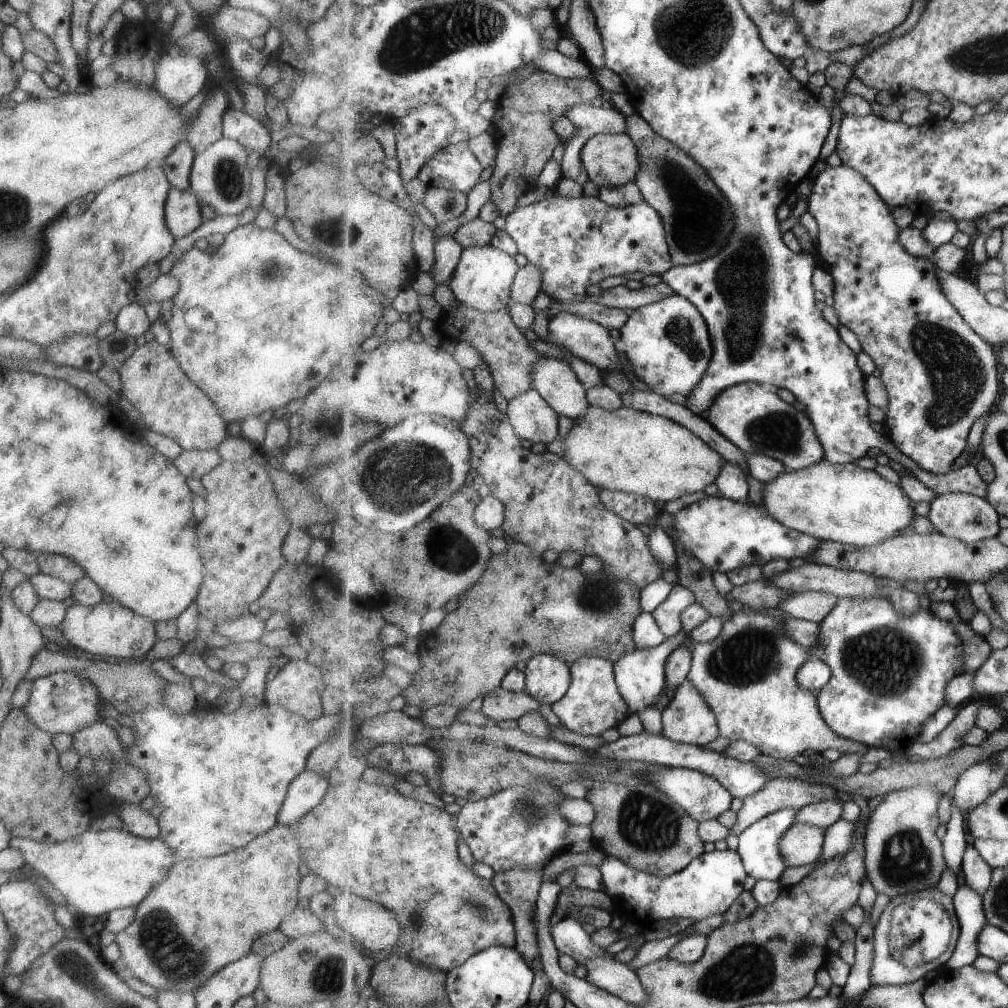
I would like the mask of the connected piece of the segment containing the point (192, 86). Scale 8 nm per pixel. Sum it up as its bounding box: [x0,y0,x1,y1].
[153,54,207,108]

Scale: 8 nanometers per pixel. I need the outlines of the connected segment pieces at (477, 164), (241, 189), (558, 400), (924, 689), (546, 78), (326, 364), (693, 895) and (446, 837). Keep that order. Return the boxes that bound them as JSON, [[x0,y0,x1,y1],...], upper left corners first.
[[417,140,485,198],[189,136,249,217],[532,355,590,420],[808,597,964,753],[490,71,602,216],[165,223,383,423],[599,850,749,922],[289,769,517,972]]

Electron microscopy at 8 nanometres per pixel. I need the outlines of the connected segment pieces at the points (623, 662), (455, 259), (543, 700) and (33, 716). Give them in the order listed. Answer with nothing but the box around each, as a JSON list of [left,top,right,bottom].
[[614,630,687,714],[430,233,464,284],[527,653,573,704],[21,671,102,736]]

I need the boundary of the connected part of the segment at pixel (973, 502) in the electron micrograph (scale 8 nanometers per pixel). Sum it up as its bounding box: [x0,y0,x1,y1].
[928,492,1001,543]

